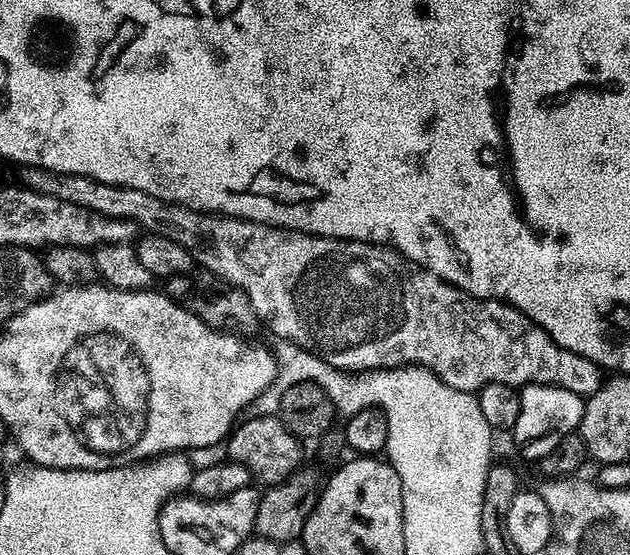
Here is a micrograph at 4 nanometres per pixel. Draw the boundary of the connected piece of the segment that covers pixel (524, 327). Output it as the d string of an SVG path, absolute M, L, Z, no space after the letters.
M21 166L19 171L21 177L25 179L23 182L29 191L36 191L39 195L49 195L62 201L70 201L70 205L82 205L82 209L90 209L94 213L102 213L106 217L125 219L135 223L137 228L143 229L149 235L161 235L162 237L170 237L170 241L178 241L178 245L186 248L192 254L193 260L203 270L212 272L215 278L222 279L225 283L232 283L235 287L241 287L246 293L246 297L250 297L250 305L254 305L254 309L261 317L263 326L265 328L272 327L273 336L276 339L286 339L290 343L298 344L302 349L314 353L322 361L326 361L338 371L367 373L385 367L415 365L433 371L438 378L446 381L446 385L450 385L454 389L462 389L473 393L479 392L481 387L491 383L505 383L517 389L529 383L548 383L551 387L570 389L570 393L581 397L593 395L600 388L602 368L597 363L582 357L578 353L570 353L570 349L558 345L544 332L543 327L539 327L532 319L527 319L518 308L510 307L498 299L475 299L473 295L467 295L466 292L459 291L454 284L447 283L445 279L439 279L427 267L420 267L416 263L411 263L405 255L401 255L399 251L389 249L387 246L374 243L356 243L353 239L328 239L325 235L307 235L305 231L288 231L284 227L267 227L264 223L252 223L249 219L233 219L227 215L191 211L182 206L181 203L171 203L170 201L162 201L158 197L150 197L150 193L142 193L142 189L106 185L102 181L94 181L90 177L82 177L81 175L59 175L56 171L47 171L41 167Z

